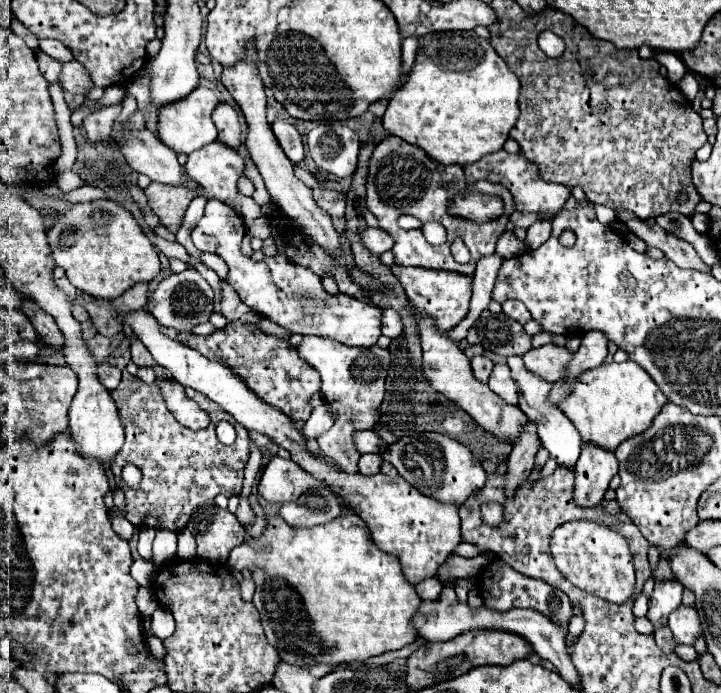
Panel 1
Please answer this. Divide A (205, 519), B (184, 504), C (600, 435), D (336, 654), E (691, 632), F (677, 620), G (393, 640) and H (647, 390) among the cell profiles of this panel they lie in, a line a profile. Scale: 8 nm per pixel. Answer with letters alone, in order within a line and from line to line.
A
B
C H
D G
E F

